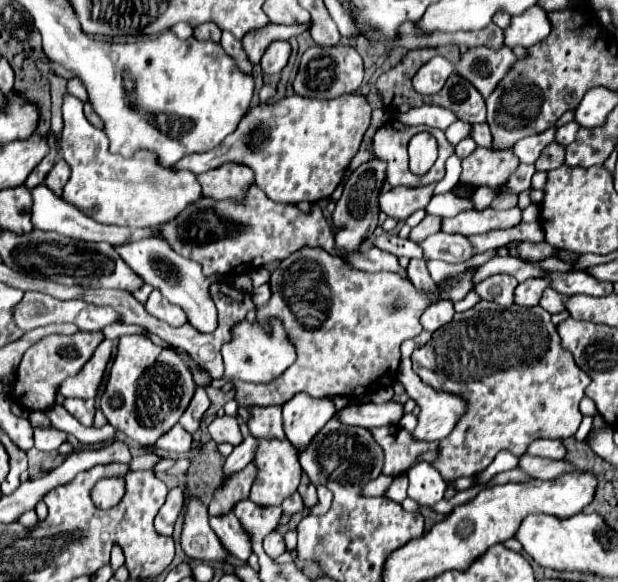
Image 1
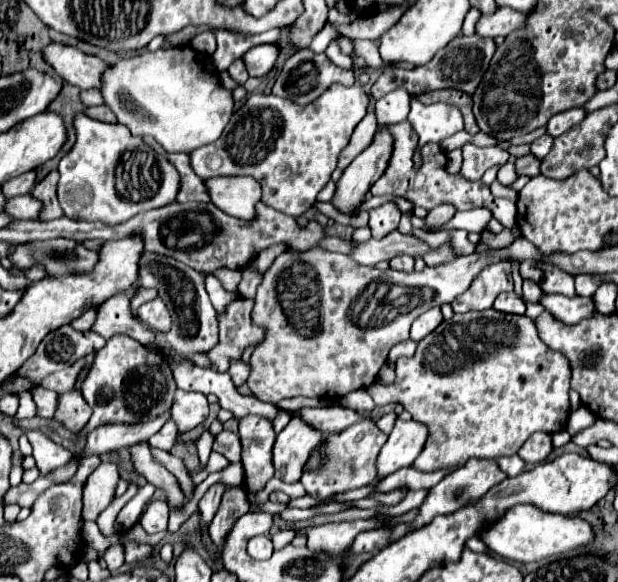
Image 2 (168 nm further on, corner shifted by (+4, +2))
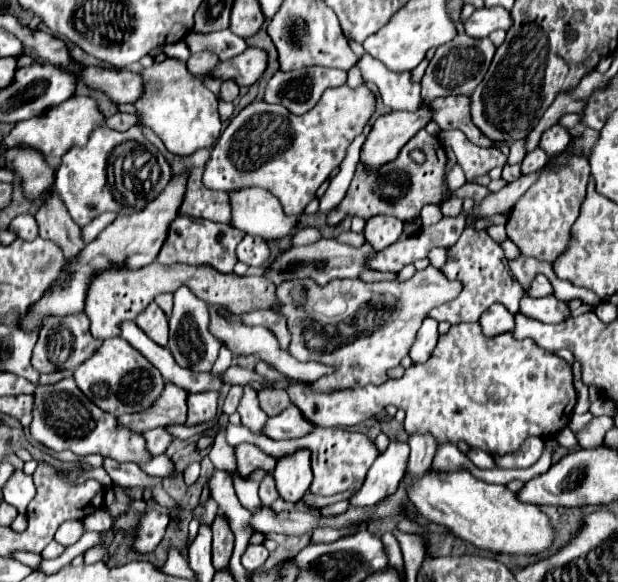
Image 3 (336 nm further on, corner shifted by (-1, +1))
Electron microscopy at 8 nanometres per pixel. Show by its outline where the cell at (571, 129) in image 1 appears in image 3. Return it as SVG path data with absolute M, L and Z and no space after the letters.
M535 148L523 160L523 174L529 174L529 172L535 172L535 170L543 168L547 164L547 160L549 160L547 152L543 152L543 148Z

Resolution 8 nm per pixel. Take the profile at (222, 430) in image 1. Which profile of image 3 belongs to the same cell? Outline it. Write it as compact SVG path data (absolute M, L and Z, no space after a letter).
M249 442L235 446L235 458L237 458L237 470L243 476L253 472L255 468L263 468L271 472L275 466L275 460L271 456L267 456L263 450L259 450L259 446L249 444Z

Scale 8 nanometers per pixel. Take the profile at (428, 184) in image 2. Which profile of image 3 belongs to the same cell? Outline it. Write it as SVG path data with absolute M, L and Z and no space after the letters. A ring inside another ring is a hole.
M419 132L403 146L403 150L399 152L399 156L393 162L385 164L377 172L371 172L371 178L361 178L361 168L357 168L345 200L335 210L329 212L329 224L333 224L333 226L339 224L347 214L361 216L365 220L375 214L385 214L385 216L395 216L395 218L407 222L407 220L419 216L421 208L427 204L441 204L447 198L459 196L461 200L473 200L473 204L479 206L487 198L487 194L491 194L489 188L485 188L481 184L471 184L471 182L463 184L461 192L449 190L449 186L445 186L445 182L443 182L445 164L447 164L447 154L443 152L437 138ZM413 150L423 150L423 154L425 154L423 164L417 164L415 160L411 160L409 154Z

